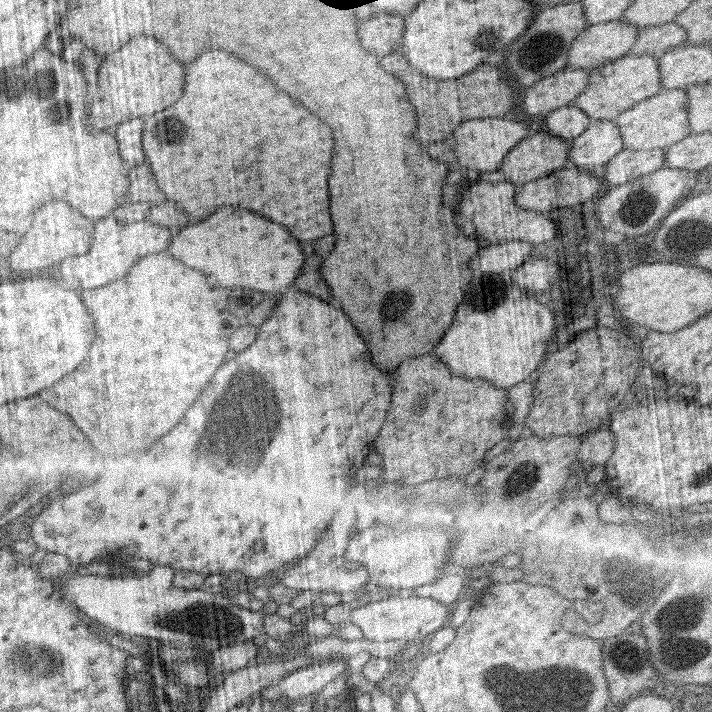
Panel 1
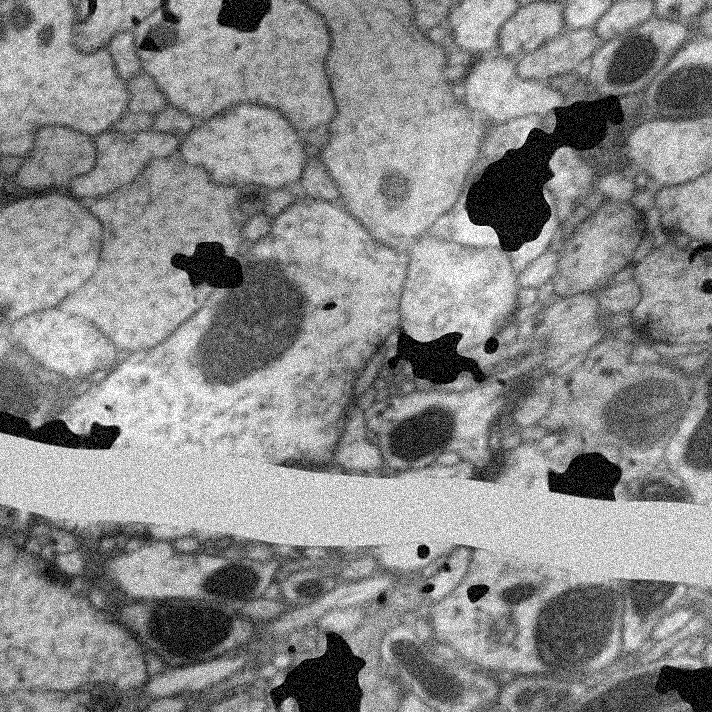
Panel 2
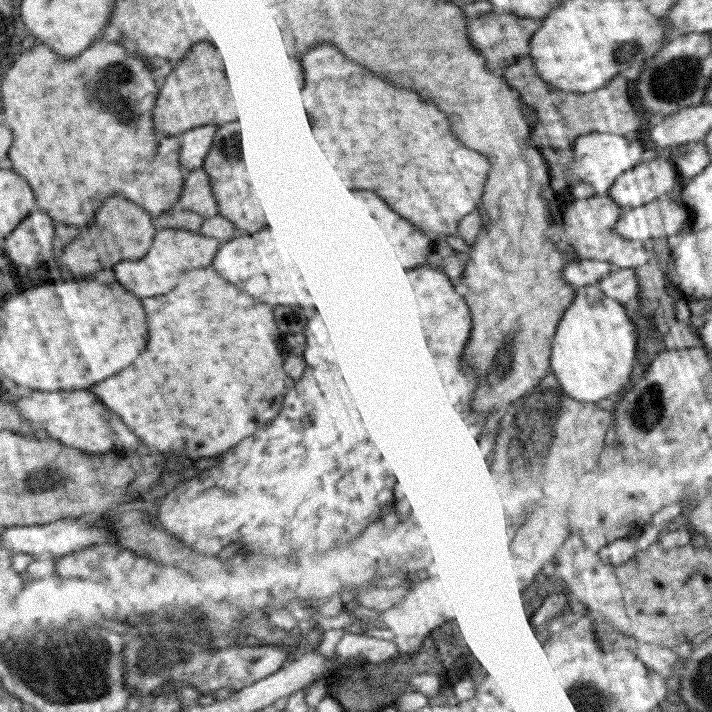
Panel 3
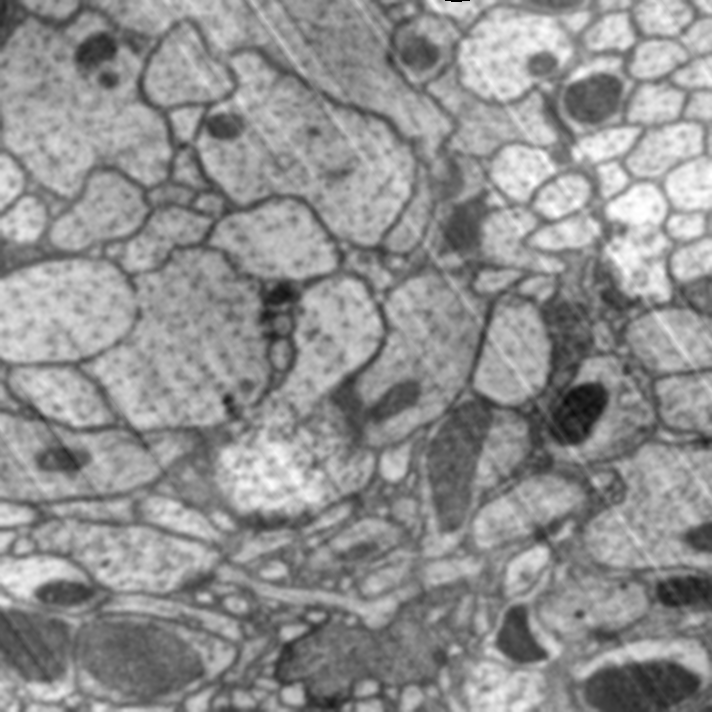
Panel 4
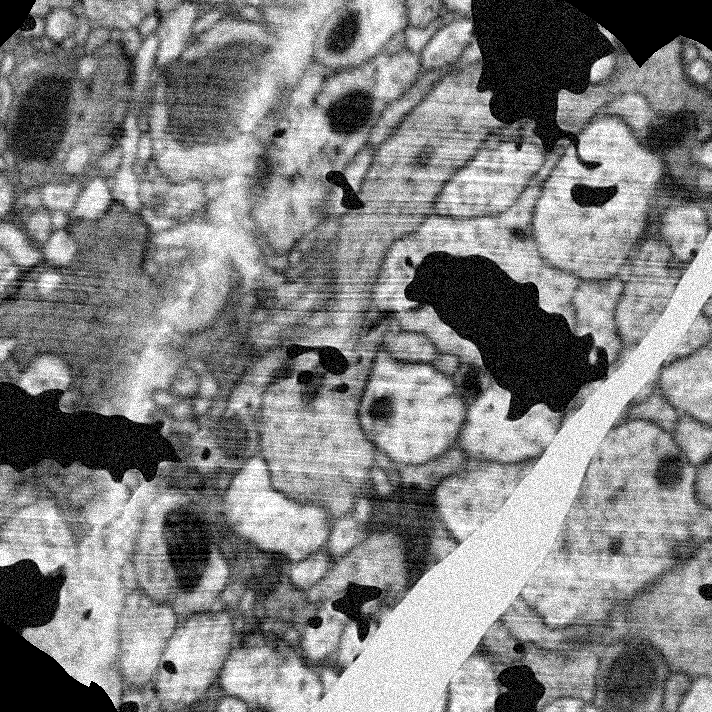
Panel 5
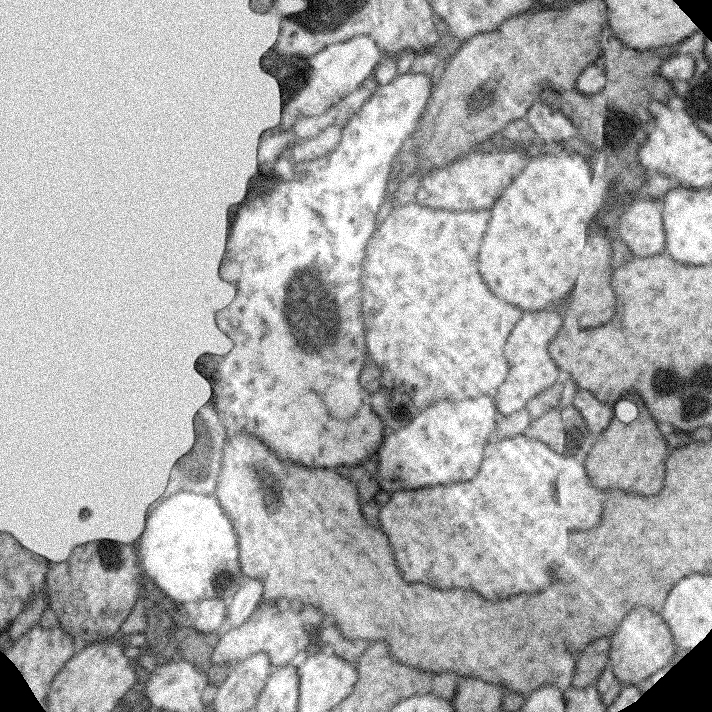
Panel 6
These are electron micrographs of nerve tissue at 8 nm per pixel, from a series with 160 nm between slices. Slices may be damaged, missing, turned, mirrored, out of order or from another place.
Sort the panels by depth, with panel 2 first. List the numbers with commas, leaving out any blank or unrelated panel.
2, 1, 6, 3, 4, 5

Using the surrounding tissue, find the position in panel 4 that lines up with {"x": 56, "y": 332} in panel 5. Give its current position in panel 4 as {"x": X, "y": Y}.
{"x": 422, "y": 633}

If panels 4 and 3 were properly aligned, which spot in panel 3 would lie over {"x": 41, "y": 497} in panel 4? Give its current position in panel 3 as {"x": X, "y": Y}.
{"x": 47, "y": 520}

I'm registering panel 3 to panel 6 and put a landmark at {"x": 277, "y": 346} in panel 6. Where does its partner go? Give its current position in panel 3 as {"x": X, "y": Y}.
{"x": 341, "y": 450}

